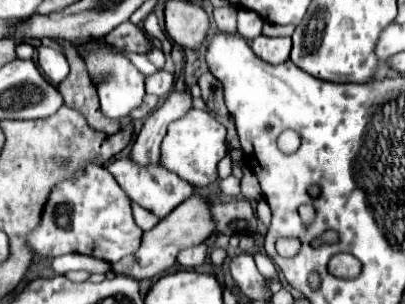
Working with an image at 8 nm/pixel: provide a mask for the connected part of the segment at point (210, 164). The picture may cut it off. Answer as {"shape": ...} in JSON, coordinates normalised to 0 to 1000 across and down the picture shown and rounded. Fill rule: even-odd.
{"shape":[[[477,359],[452,391],[427,398],[398,470],[398,543],[481,615],[511,615],[536,589],[536,536],[560,510],[556,418],[511,365]]]}

